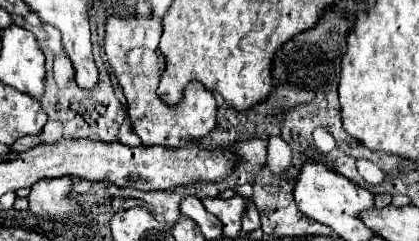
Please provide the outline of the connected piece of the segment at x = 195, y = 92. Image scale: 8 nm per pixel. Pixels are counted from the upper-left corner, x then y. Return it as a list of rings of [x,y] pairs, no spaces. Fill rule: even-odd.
[[[110,17],[106,21],[106,39],[104,39],[104,49],[106,49],[106,57],[108,63],[114,71],[114,75],[118,77],[124,97],[126,97],[126,111],[132,119],[132,129],[134,133],[140,137],[142,145],[162,145],[162,147],[182,147],[186,143],[194,143],[196,139],[206,137],[212,129],[210,125],[216,127],[216,101],[214,95],[210,91],[206,91],[200,83],[190,83],[186,89],[184,99],[180,101],[180,105],[176,107],[168,107],[158,95],[156,95],[156,87],[160,83],[160,77],[164,73],[166,67],[166,59],[158,47],[160,43],[160,35],[162,35],[162,25],[160,21],[156,21],[154,17],[128,17],[128,19],[118,19],[118,17]]]

